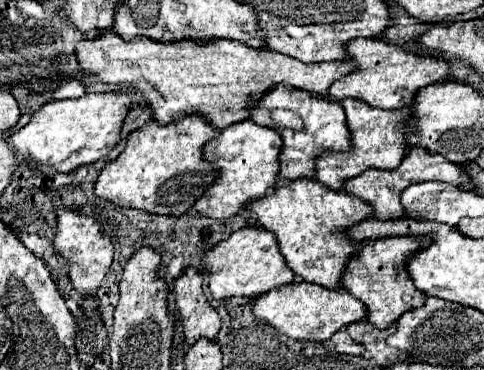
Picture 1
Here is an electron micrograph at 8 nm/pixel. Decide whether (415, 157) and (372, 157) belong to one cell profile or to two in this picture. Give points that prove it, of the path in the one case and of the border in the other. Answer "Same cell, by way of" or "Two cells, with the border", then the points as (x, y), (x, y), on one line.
Two cells, with the border (343, 190), (344, 184), (349, 179), (361, 175), (367, 169), (387, 170), (398, 167), (405, 156), (405, 152), (407, 152), (408, 146)

